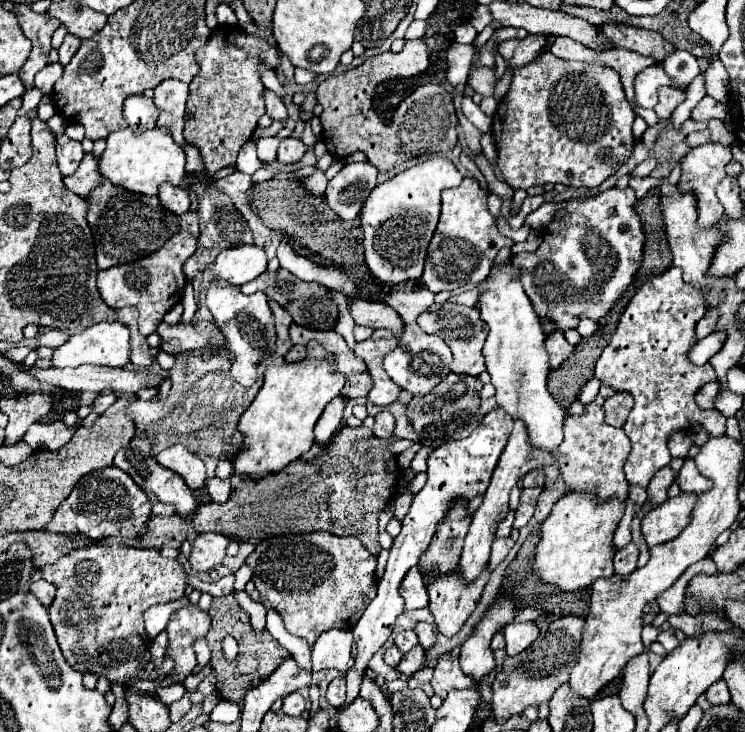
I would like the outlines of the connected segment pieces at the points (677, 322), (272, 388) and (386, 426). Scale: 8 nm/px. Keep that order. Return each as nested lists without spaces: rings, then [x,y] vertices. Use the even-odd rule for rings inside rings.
[[[669,268],[667,272],[653,276],[649,282],[645,282],[637,294],[631,298],[627,304],[625,312],[619,318],[617,330],[611,336],[609,344],[605,346],[601,358],[597,360],[595,366],[595,378],[613,390],[625,390],[633,396],[635,406],[629,412],[629,418],[623,426],[623,432],[631,440],[631,452],[625,462],[625,476],[629,484],[639,484],[647,488],[649,480],[653,474],[669,464],[669,448],[667,442],[673,432],[679,430],[691,430],[693,426],[699,426],[705,430],[709,436],[719,438],[725,434],[725,416],[719,410],[703,410],[695,402],[695,394],[707,384],[707,382],[717,382],[717,374],[711,364],[705,366],[695,366],[689,360],[689,350],[695,346],[697,336],[695,336],[695,324],[707,314],[707,294],[691,286],[689,282],[683,282],[681,270],[679,268]]]
[[[315,340],[307,344],[307,356],[281,366],[267,366],[263,386],[251,406],[239,418],[239,432],[247,438],[247,450],[233,462],[235,474],[263,476],[283,470],[289,462],[305,454],[313,444],[313,426],[325,406],[341,394],[347,376],[337,370],[335,356],[323,350]]]
[[[383,410],[375,416],[375,424],[373,424],[375,436],[391,436],[393,428],[395,428],[395,418],[387,410]]]

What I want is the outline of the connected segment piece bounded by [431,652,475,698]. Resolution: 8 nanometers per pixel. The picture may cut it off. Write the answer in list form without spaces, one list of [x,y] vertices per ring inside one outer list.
[[[445,652],[437,660],[431,686],[433,686],[437,696],[445,698],[449,694],[449,690],[461,690],[461,688],[475,686],[475,680],[459,670],[459,658],[457,656],[453,656],[451,652]]]

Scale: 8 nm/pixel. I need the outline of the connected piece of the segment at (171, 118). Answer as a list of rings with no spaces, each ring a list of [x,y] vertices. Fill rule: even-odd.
[[[163,80],[153,90],[153,102],[159,108],[159,120],[156,125],[167,128],[173,136],[173,140],[185,148],[183,138],[183,112],[187,102],[187,84],[179,80]]]

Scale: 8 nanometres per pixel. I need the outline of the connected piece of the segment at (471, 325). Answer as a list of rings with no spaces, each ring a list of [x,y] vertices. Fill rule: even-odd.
[[[451,304],[449,310],[441,310],[439,314],[421,314],[417,318],[417,324],[427,332],[443,338],[447,346],[453,352],[453,362],[451,370],[455,374],[469,374],[469,376],[479,376],[481,372],[487,370],[485,366],[485,356],[483,356],[483,344],[487,338],[487,324],[479,320],[479,310],[477,308],[467,308],[467,306],[457,306]]]

